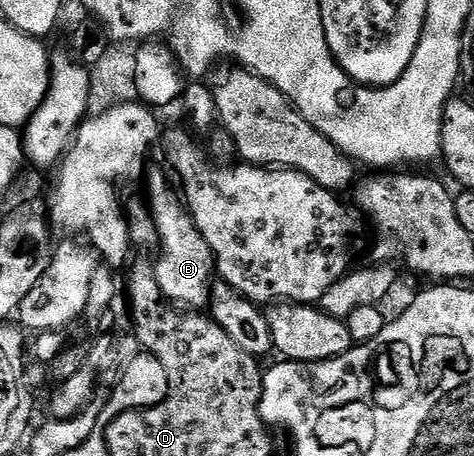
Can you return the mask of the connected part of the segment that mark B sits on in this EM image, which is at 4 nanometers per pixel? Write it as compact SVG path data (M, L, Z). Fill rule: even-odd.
M154 170L151 174L149 171L144 178L146 190L150 193L148 207L162 245L160 257L157 259L159 262L156 262L156 277L167 303L202 312L209 307L210 288L216 281L214 253L212 248L208 248L208 240L200 236L200 228L196 228L196 220L190 215L190 208L183 195L176 186L174 191L174 186L170 183L171 175L163 170Z

